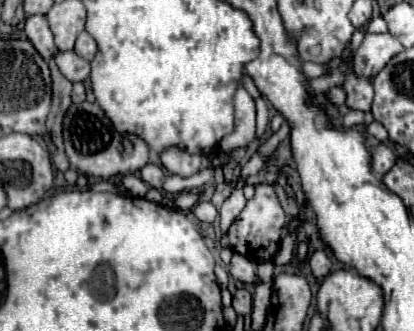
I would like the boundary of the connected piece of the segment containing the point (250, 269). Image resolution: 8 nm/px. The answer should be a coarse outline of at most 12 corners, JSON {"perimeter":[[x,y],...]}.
{"perimeter":[[234,253],[230,275],[236,281],[258,283],[256,265]]}

